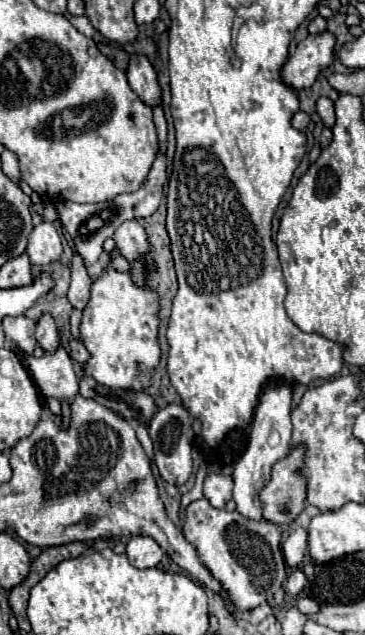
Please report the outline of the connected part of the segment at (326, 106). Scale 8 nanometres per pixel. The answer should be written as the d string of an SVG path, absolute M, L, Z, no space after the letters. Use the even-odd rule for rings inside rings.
M321 96L319 100L317 100L317 114L319 114L319 118L323 120L323 124L325 126L333 126L333 122L335 122L335 112L333 112L333 102L327 98L327 96Z

